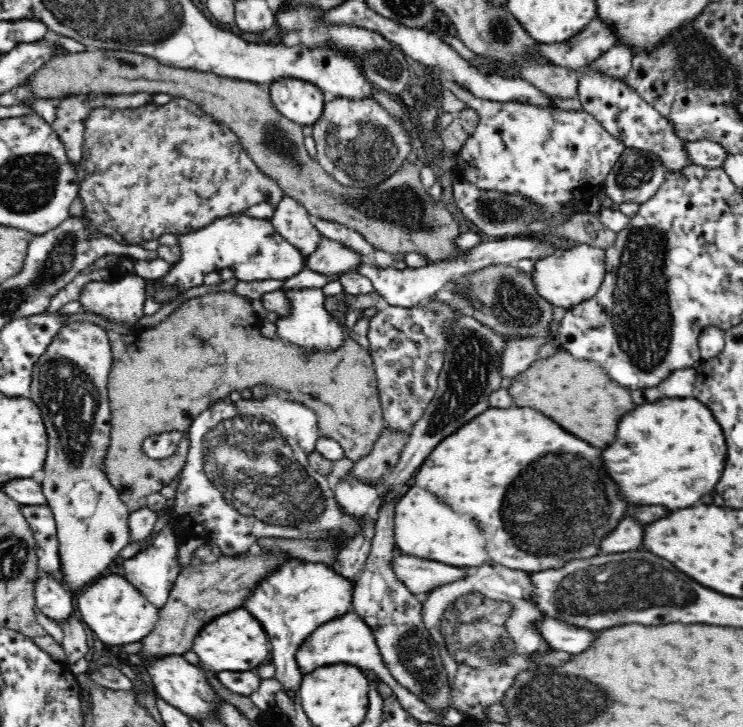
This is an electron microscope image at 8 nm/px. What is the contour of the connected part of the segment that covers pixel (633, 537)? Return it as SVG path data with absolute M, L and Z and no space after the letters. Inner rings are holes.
M626 516L614 532L603 538L599 546L599 552L624 552L624 550L636 550L642 542L642 526L634 522L630 516Z

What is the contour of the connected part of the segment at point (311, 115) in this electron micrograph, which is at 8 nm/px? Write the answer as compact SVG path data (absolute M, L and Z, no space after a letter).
M282 77L268 85L274 106L287 118L301 126L314 124L325 105L321 88L311 82Z

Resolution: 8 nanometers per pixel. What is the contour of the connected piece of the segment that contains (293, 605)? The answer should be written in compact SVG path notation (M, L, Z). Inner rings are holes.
M291 557L284 561L279 567L269 572L264 580L256 583L254 592L244 600L244 608L262 624L264 632L268 634L268 638L272 640L272 662L276 664L276 678L282 683L282 690L298 702L298 688L300 688L300 680L302 674L296 666L296 652L302 646L302 642L322 624L338 618L351 610L353 597L354 582L346 580L346 577L340 576L334 569L331 569L326 563L318 561L307 561L296 557Z

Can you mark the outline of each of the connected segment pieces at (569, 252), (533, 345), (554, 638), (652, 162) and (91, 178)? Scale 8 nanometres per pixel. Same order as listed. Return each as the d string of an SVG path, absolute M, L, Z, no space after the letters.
M573 243L568 249L556 249L534 263L532 277L538 295L555 307L567 310L598 293L605 275L605 250L593 245Z
M539 335L524 338L507 338L503 353L500 357L502 376L514 378L516 374L524 372L534 360L538 360L538 348L550 340Z
M544 617L535 626L538 633L542 635L542 639L552 650L578 654L578 652L584 652L592 642L590 630L578 628L560 619Z
M625 149L616 162L610 174L606 176L603 190L612 202L622 204L623 202L635 202L641 205L650 199L660 186L666 181L667 173L656 153L646 150Z
M174 97L164 105L156 105L154 102L139 106L138 108L94 108L88 118L86 118L86 130L84 130L83 156L80 162L75 165L77 180L79 185L79 196L84 207L84 218L88 225L98 233L105 234L118 241L118 244L137 244L140 245L144 240L156 240L162 234L180 235L194 232L196 229L204 228L208 224L214 223L218 218L225 218L229 215L238 215L245 212L250 206L269 202L278 204L283 197L283 191L279 185L264 176L261 169L250 159L248 153L244 151L241 140L234 131L215 119L211 114L202 110L196 103L184 98Z

